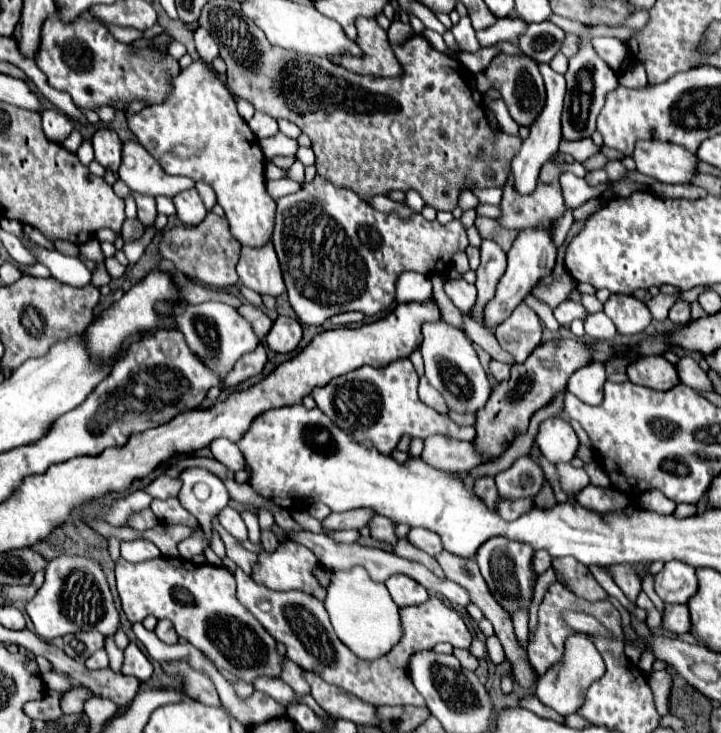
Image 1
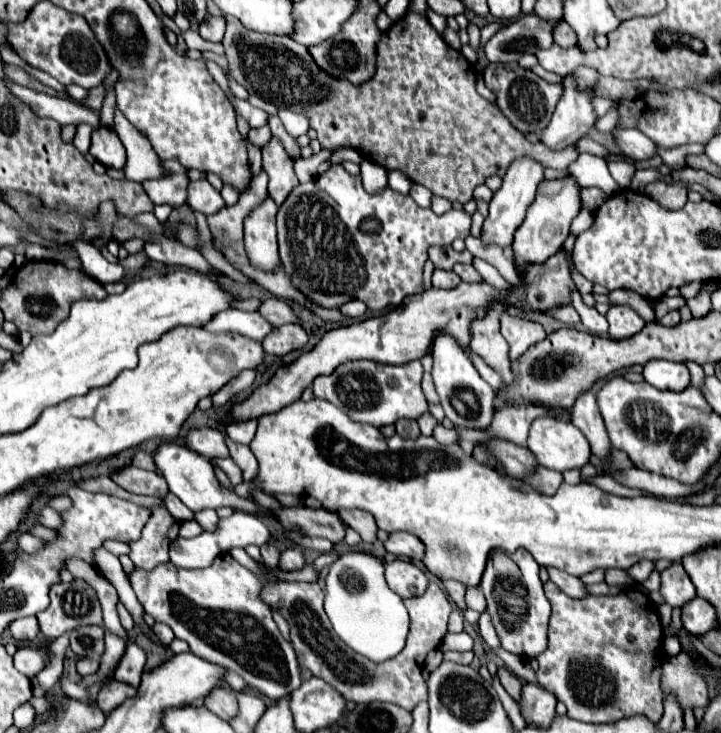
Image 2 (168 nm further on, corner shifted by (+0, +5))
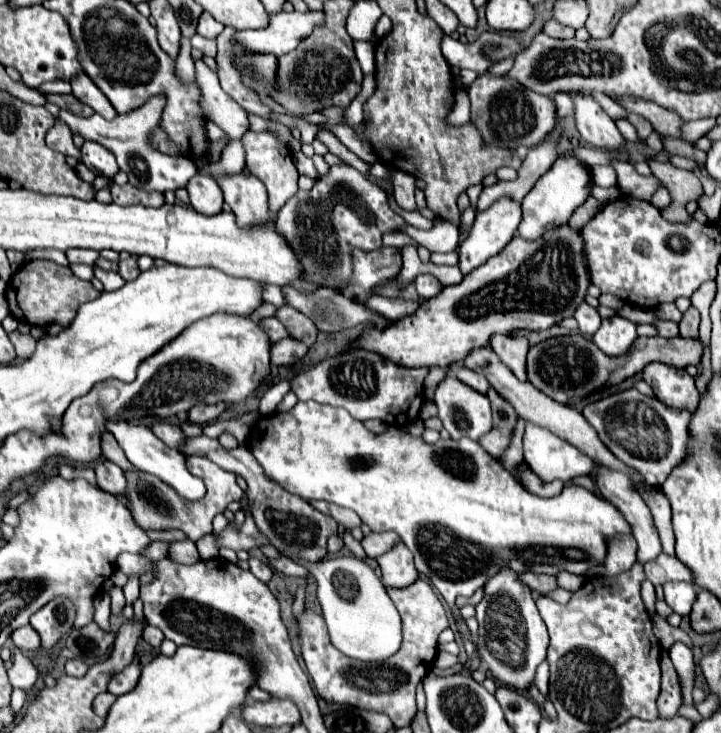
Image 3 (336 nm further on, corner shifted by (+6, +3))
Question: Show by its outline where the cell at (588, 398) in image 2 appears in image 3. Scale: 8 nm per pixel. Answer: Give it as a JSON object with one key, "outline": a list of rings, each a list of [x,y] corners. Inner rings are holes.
{"outline":[[[598,465],[596,469],[596,485],[602,497],[614,503],[614,507],[622,511],[624,519],[632,527],[632,535],[638,541],[638,561],[654,561],[662,553],[662,545],[648,505],[640,495],[634,495],[634,491],[630,491],[630,483],[626,483],[626,479],[618,475],[618,471],[602,471],[602,467]]]}

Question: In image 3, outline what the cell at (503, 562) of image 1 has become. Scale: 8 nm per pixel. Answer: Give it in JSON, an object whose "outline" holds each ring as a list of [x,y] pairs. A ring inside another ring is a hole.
{"outline":[[[500,571],[500,577],[486,583],[486,595],[476,605],[476,619],[480,625],[476,647],[480,663],[496,681],[526,693],[534,685],[536,667],[546,659],[548,631],[542,623],[542,617],[538,615],[530,589],[522,587],[522,583],[508,583],[510,579],[516,577],[510,571]],[[504,579],[506,587],[500,587]]]}

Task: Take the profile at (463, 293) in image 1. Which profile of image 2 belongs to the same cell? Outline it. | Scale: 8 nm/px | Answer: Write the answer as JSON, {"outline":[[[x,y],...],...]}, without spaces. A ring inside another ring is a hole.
{"outline":[[[436,269],[432,275],[432,285],[440,287],[440,289],[452,289],[460,283],[462,279],[454,273],[454,271],[444,271],[444,269]]]}

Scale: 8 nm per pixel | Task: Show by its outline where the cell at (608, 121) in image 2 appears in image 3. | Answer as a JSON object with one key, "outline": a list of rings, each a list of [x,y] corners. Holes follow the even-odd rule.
{"outline":[[[620,119],[620,121],[616,121],[616,125],[618,125],[618,129],[620,129],[620,133],[626,137],[626,141],[640,141],[640,137],[638,137],[638,133],[636,133],[636,129],[626,121],[626,119]]]}

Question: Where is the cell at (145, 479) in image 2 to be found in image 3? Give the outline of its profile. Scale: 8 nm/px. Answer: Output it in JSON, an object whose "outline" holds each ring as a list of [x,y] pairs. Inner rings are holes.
{"outline":[[[98,461],[96,467],[96,483],[102,491],[106,493],[112,493],[112,495],[122,495],[124,489],[126,489],[126,479],[124,479],[124,471],[112,463],[112,461]]]}

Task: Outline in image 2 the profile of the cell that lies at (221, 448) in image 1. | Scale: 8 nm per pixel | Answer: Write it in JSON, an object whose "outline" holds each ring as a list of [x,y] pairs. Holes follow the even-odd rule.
{"outline":[[[194,429],[188,433],[186,445],[204,457],[230,457],[224,433],[220,429]]]}

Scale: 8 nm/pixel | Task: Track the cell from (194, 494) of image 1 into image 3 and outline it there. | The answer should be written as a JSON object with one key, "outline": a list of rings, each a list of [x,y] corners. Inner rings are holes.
{"outline":[[[106,419],[106,429],[114,435],[114,439],[118,441],[118,445],[122,447],[124,455],[128,457],[128,461],[140,469],[140,471],[148,471],[156,477],[160,477],[164,483],[168,483],[172,489],[176,489],[176,493],[188,501],[196,501],[202,499],[202,495],[206,493],[206,487],[202,483],[202,479],[190,475],[190,471],[186,471],[186,459],[184,455],[180,455],[176,449],[166,447],[148,427],[142,425],[132,425],[128,421],[110,421]]]}

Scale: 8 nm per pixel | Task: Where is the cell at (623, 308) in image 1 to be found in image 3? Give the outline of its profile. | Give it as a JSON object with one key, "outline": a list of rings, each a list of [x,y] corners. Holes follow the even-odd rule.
{"outline":[[[616,315],[612,319],[602,319],[602,325],[594,333],[592,341],[600,351],[604,351],[610,357],[616,357],[624,355],[636,337],[636,325],[630,319]]]}

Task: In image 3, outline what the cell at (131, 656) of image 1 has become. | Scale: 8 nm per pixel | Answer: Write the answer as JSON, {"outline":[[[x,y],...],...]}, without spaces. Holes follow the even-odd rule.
{"outline":[[[130,663],[128,667],[124,667],[124,671],[120,671],[110,679],[108,691],[112,695],[124,695],[136,687],[138,679],[140,679],[140,667],[136,663]]]}

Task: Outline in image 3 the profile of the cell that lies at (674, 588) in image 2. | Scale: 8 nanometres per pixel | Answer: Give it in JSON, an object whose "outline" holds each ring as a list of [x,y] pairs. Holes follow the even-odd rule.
{"outline":[[[666,583],[664,585],[664,599],[668,607],[678,615],[688,615],[692,603],[696,601],[696,589],[690,583]]]}

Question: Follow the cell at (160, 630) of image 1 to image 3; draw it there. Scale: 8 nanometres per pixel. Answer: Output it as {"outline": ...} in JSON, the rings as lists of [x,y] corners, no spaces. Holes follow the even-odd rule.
{"outline":[[[146,625],[146,631],[142,633],[142,637],[144,637],[144,641],[150,643],[152,647],[160,647],[160,643],[164,641],[162,631],[160,631],[158,627],[152,627],[152,625]]]}

